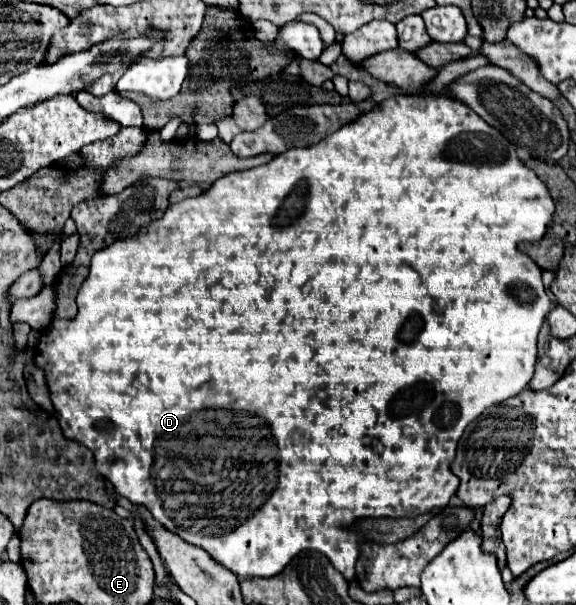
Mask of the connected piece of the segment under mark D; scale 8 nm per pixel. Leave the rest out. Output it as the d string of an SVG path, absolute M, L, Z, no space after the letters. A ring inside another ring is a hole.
M392 95L392 97L384 99L382 103L378 103L374 109L358 115L354 121L344 123L336 133L330 133L328 137L324 137L324 141L320 141L316 145L310 145L310 147L288 149L288 151L276 155L266 165L260 165L260 167L254 167L254 169L246 169L246 171L228 173L228 175L220 177L218 181L214 181L214 185L208 191L204 191L202 195L192 197L192 199L184 199L184 201L168 207L168 197L170 197L170 193L174 189L176 189L174 181L142 179L142 181L134 183L132 187L124 189L122 193L102 195L98 199L82 201L82 203L76 203L74 209L72 209L72 219L76 221L76 227L78 227L78 233L80 233L80 249L78 249L78 255L76 255L74 263L58 273L58 279L56 279L56 285L54 285L54 291L56 291L54 317L56 319L50 323L48 329L44 329L44 333L40 337L40 355L44 359L46 377L50 377L50 399L54 403L54 409L58 411L62 433L64 433L66 439L76 439L78 443L86 445L94 453L96 471L102 473L116 487L116 493L124 495L132 503L148 507L150 513L154 515L154 519L160 521L168 531L180 535L182 539L186 539L188 543L192 543L196 547L202 547L212 557L216 555L218 563L224 565L226 569L230 569L232 573L236 573L240 577L274 577L276 573L280 573L288 565L288 561L296 553L300 553L304 549L314 549L314 551L324 553L347 581L353 581L356 578L355 564L356 559L358 559L358 541L350 533L340 529L340 527L346 527L352 521L358 521L362 517L418 517L422 513L428 513L434 507L448 505L450 497L456 493L458 483L460 483L458 477L450 471L450 463L456 457L456 445L458 445L458 439L460 439L462 431L484 409L488 409L490 405L496 405L500 401L506 401L508 397L518 395L530 383L530 379L534 375L534 365L536 365L536 359L538 359L538 355L536 355L538 331L540 331L548 311L552 309L552 301L548 299L548 295L544 291L544 285L542 285L542 269L526 253L518 251L518 243L522 243L522 241L540 241L548 233L548 229L552 225L554 209L556 209L554 207L554 199L550 195L550 189L548 189L548 185L544 185L544 181L540 181L540 177L532 169L528 169L518 159L516 147L502 133L498 133L498 129L488 125L480 115L472 113L472 109L468 109L462 101L456 101L456 99L450 99L450 97L440 97L440 95ZM132 219L146 219L146 225L148 223L150 225L146 229L142 229L138 235L132 237ZM116 229L124 229L124 235L118 235ZM204 409L244 411L244 413L248 413L248 417L250 417L250 413L254 413L254 417L252 417L254 425L252 427L226 427L226 423L224 423L224 427L222 427L222 423L216 423L216 427L214 425L212 427L208 427L208 425L200 427L198 423L194 425L190 415L194 415L194 411L204 411ZM218 447L224 447L226 459L234 459L234 465L200 465L202 459L216 457L214 451L218 451ZM172 457L180 457L190 467L168 465L168 459L172 459ZM186 521L240 521L240 525L232 525L232 529L220 529L220 533L188 533Z

